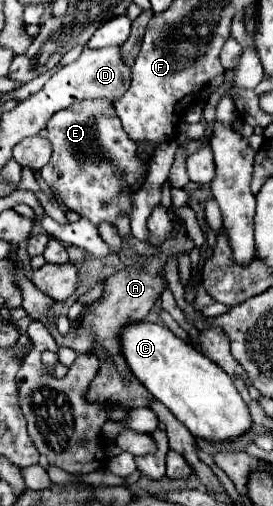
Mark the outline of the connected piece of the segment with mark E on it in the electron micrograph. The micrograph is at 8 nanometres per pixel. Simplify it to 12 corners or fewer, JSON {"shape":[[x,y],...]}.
{"shape":[[109,99],[49,119],[41,177],[95,227],[131,215],[149,163]]}

